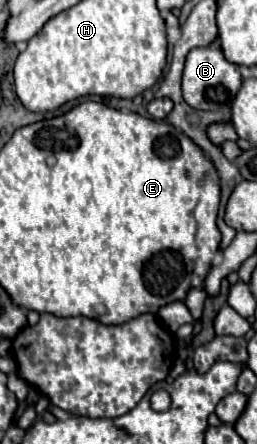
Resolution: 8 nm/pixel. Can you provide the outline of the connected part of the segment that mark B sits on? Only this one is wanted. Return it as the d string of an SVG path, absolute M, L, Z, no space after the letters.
M193 48L187 54L185 60L185 70L183 70L183 80L181 80L181 90L183 90L183 100L195 108L195 110L227 110L231 102L235 100L235 94L241 86L241 74L239 66L231 64L225 60L221 50L213 48Z

